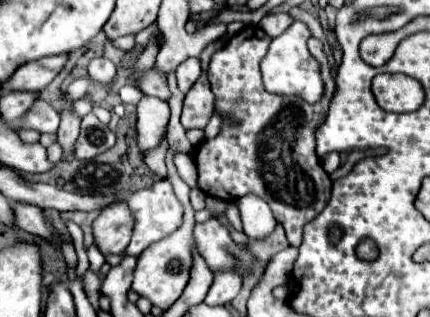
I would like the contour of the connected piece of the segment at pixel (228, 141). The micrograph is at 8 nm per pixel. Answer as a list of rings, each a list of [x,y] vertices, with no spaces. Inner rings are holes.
[[[245,25],[239,35],[233,35],[229,43],[211,57],[207,77],[215,93],[215,109],[221,109],[221,113],[229,115],[237,125],[225,125],[215,139],[201,141],[195,149],[195,163],[199,169],[199,187],[205,195],[227,203],[249,193],[259,195],[269,203],[277,223],[285,227],[291,247],[299,247],[303,227],[323,211],[331,195],[331,179],[315,153],[315,131],[327,117],[335,81],[323,53],[323,43],[311,37],[307,47],[321,66],[325,84],[323,99],[305,103],[295,97],[265,91],[259,63],[269,43],[271,37],[259,25]]]

